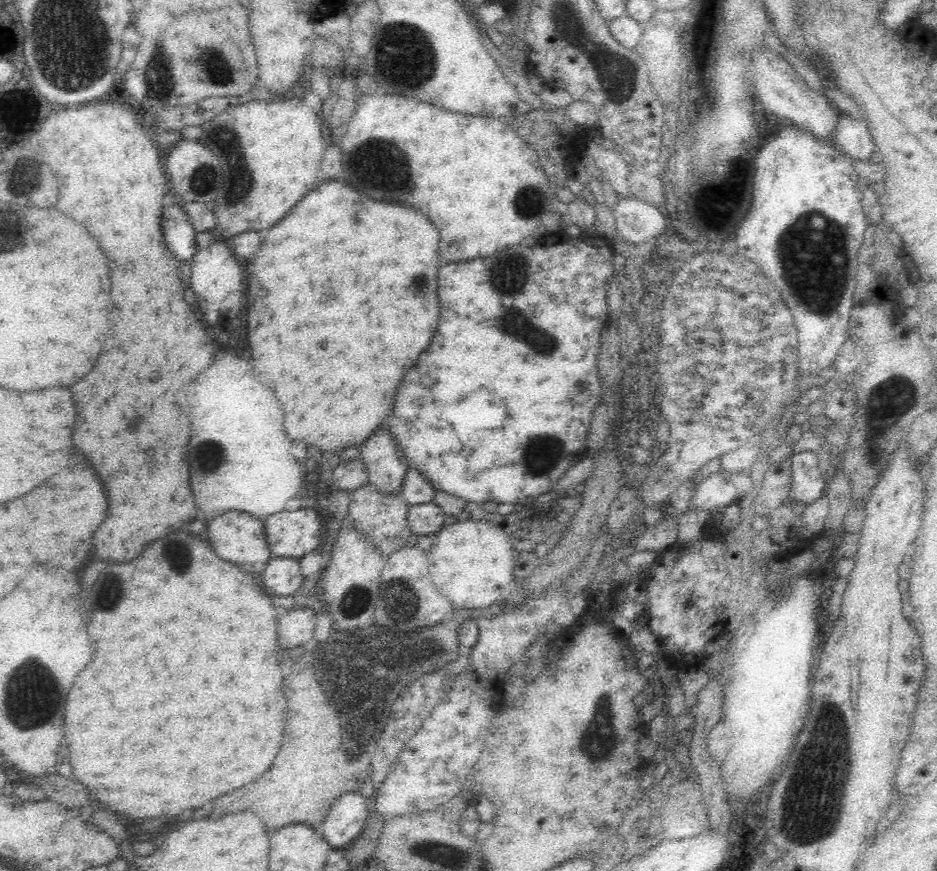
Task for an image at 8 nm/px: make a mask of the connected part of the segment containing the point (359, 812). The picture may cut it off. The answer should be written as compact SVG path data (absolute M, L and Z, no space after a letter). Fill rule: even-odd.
M348 792L336 800L320 826L323 839L331 846L334 854L338 854L360 836L371 810L368 800L362 794Z

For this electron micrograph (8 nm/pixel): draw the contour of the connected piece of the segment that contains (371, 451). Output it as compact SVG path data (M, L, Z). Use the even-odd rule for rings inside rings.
M380 428L360 446L359 457L368 471L369 484L383 494L400 493L409 464L398 452L396 440Z

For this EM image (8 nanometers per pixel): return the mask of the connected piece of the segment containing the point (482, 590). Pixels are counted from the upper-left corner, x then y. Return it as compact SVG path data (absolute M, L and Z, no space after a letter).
M454 518L435 534L428 541L434 542L427 552L430 578L454 606L464 610L457 614L466 614L466 610L474 608L492 612L506 603L496 600L502 598L504 588L514 578L514 554L508 536L500 528L485 520Z

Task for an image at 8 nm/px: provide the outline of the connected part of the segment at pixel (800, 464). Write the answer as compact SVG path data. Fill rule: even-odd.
M806 451L792 454L790 459L792 474L789 500L809 505L824 496L828 476L824 458Z

